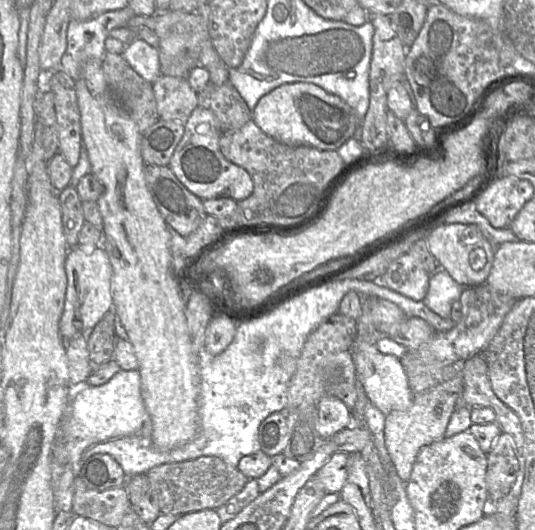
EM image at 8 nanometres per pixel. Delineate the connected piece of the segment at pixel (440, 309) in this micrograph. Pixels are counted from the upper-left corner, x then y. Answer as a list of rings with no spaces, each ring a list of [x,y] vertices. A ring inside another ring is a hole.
[[[438,269],[430,277],[423,303],[442,318],[451,318],[452,305],[458,302],[464,287],[445,270]]]

